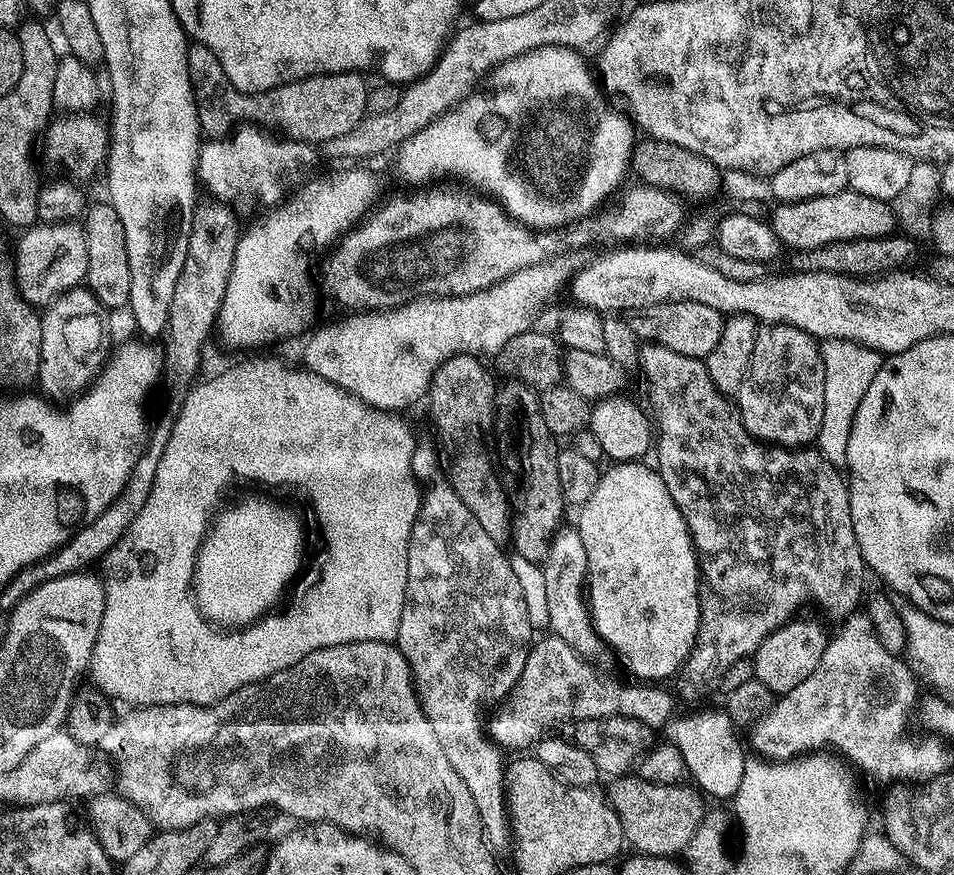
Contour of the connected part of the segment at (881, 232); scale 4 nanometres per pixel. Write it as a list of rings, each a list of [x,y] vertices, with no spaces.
[[[851,190],[789,204],[780,202],[775,207],[772,218],[770,217],[772,235],[788,250],[805,252],[814,246],[826,246],[830,242],[890,236],[898,228],[896,213],[889,201],[870,198]]]

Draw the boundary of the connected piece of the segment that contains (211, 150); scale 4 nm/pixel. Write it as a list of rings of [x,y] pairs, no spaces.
[[[244,122],[223,138],[208,138],[201,143],[196,175],[202,188],[212,195],[209,197],[233,209],[252,212],[259,204],[281,203],[309,179],[308,171],[316,164],[315,147],[307,140],[279,140],[268,132],[255,123]]]

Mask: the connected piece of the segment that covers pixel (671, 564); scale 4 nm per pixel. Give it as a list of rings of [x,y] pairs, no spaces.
[[[616,462],[612,469],[601,475],[598,487],[594,494],[579,509],[580,537],[582,546],[586,546],[586,562],[588,563],[588,575],[586,577],[586,599],[588,611],[592,613],[592,626],[596,629],[596,635],[605,645],[608,644],[620,655],[620,660],[633,672],[635,679],[640,682],[668,682],[672,675],[679,673],[688,661],[692,648],[696,645],[696,639],[700,634],[700,597],[702,595],[702,577],[700,574],[700,561],[696,555],[696,547],[692,545],[692,536],[688,533],[686,522],[682,518],[680,508],[670,498],[670,490],[666,490],[666,482],[662,482],[659,471],[655,467],[647,468],[644,462]]]

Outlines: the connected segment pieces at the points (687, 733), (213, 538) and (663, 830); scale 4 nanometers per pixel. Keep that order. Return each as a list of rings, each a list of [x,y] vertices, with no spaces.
[[[721,709],[698,712],[675,719],[671,728],[674,732],[672,742],[682,751],[689,777],[695,780],[693,783],[707,797],[733,799],[744,777],[748,758],[736,734],[736,725],[728,714]]]
[[[244,500],[237,508],[223,512],[215,517],[214,525],[209,529],[200,552],[196,555],[194,595],[200,611],[213,624],[243,626],[265,615],[275,605],[272,603],[280,595],[285,595],[286,589],[301,571],[300,555],[304,552],[304,532],[300,529],[299,522],[286,509],[279,508],[268,500]]]
[[[625,774],[615,777],[609,784],[612,785],[606,788],[608,800],[622,822],[625,841],[633,844],[637,853],[675,857],[683,853],[704,821],[705,797],[695,787],[687,788],[687,783],[655,784],[646,782],[638,774]]]

